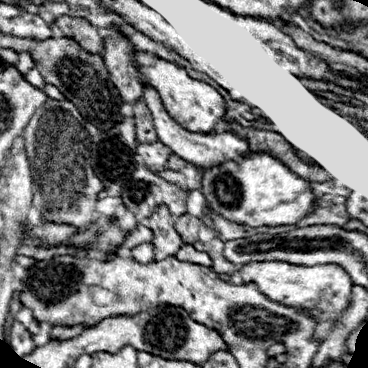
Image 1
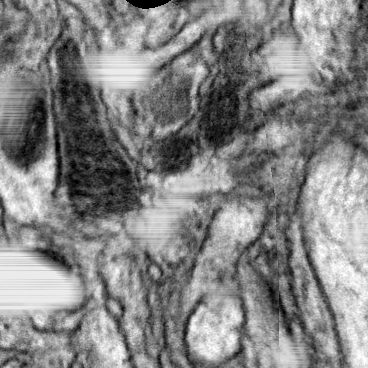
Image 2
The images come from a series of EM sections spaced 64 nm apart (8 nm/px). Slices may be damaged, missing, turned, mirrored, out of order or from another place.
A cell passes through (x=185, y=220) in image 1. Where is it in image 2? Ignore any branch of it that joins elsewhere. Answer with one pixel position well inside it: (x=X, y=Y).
(x=178, y=246)

